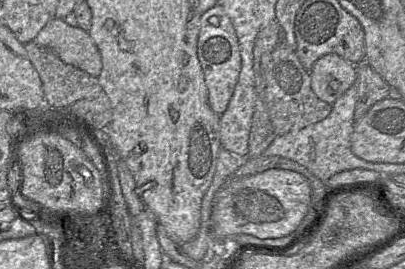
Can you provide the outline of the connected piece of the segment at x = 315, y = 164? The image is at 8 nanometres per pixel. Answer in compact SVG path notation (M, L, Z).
M354 84L333 103L330 114L324 120L301 130L276 136L263 152L263 155L279 156L293 160L307 168L323 182L327 182L333 175L342 171L367 170L367 161L356 157L350 146L357 100L358 90Z

